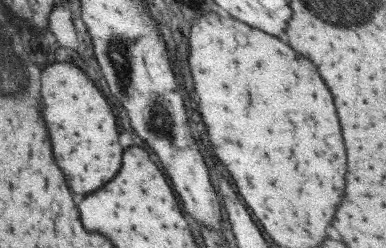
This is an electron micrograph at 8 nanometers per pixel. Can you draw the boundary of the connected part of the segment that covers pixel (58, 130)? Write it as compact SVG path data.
M52 64L40 78L42 116L52 140L52 152L66 180L78 180L76 194L94 192L116 176L122 164L122 146L118 144L118 126L114 114L100 90L72 64Z

